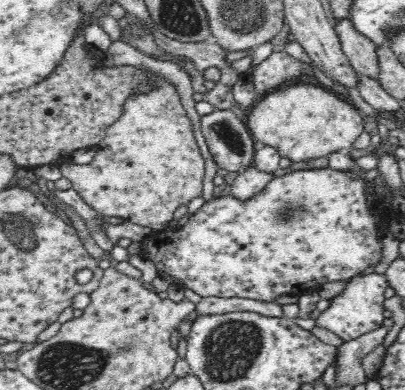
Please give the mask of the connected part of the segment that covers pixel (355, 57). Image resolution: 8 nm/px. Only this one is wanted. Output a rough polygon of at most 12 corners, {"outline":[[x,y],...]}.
{"outline":[[350,18],[333,28],[354,70],[378,79],[377,44]]}

